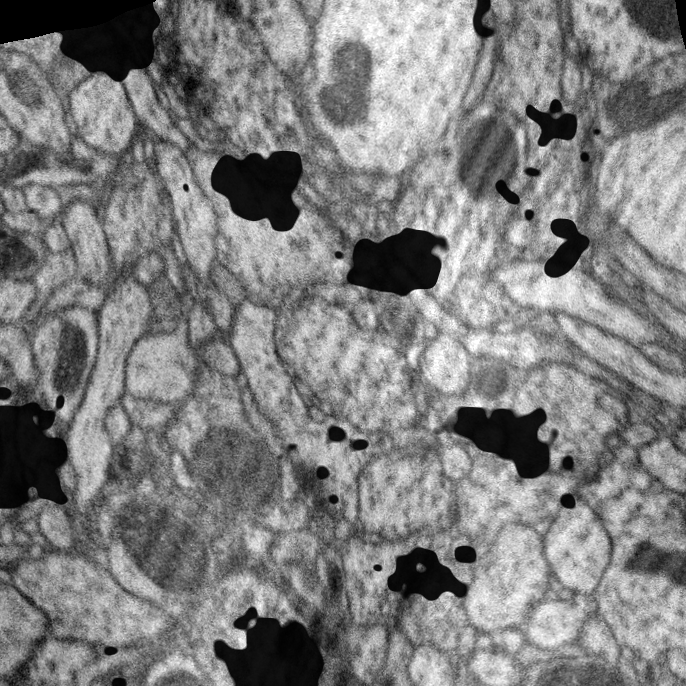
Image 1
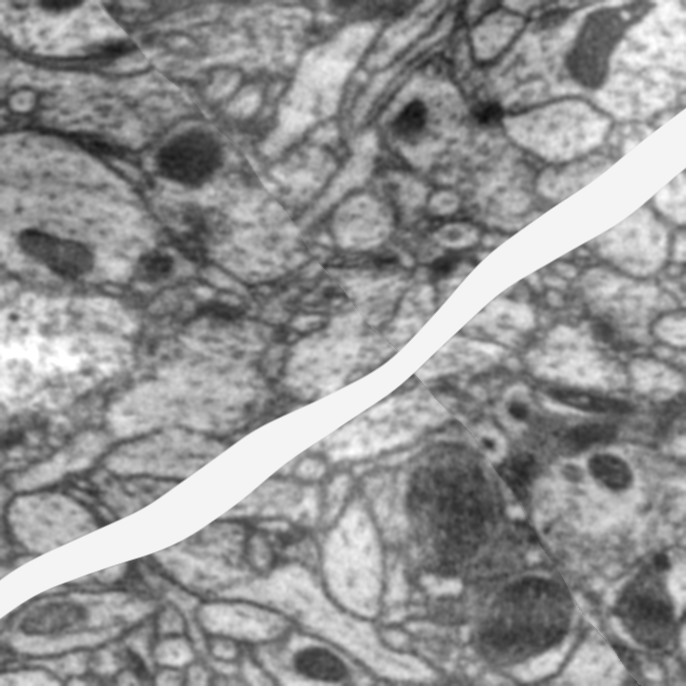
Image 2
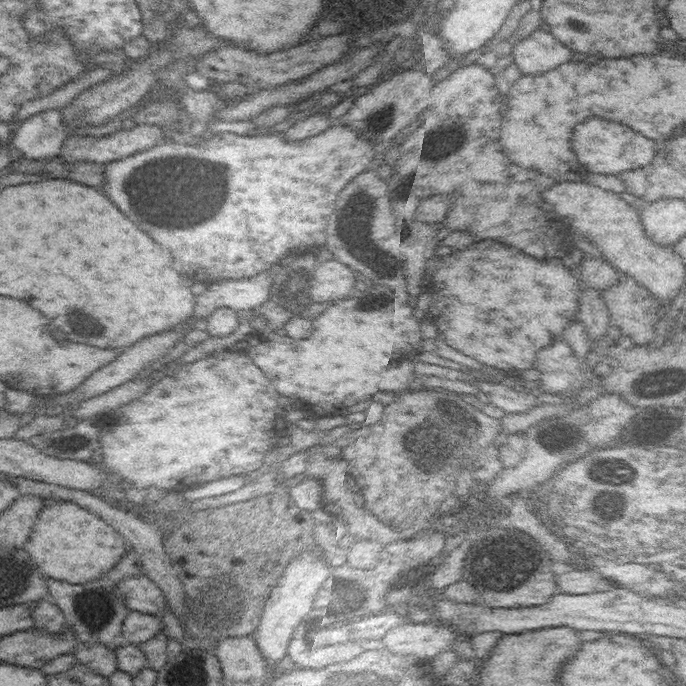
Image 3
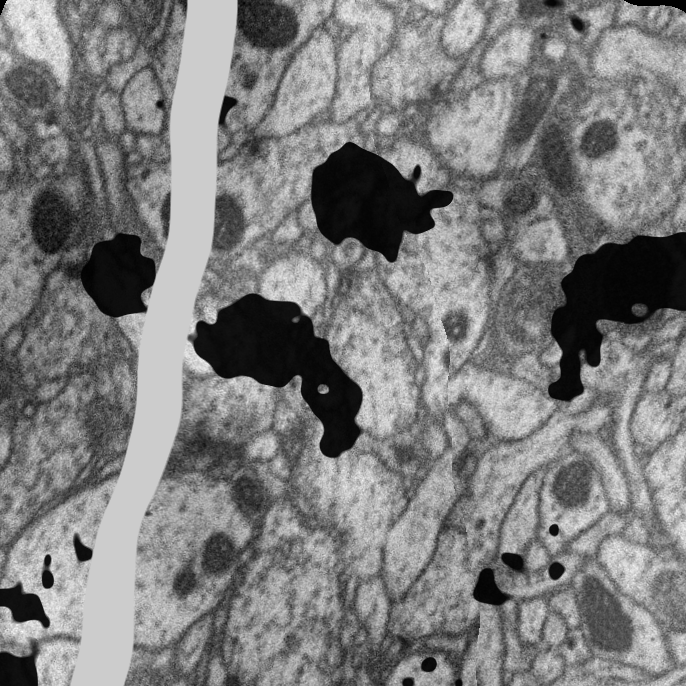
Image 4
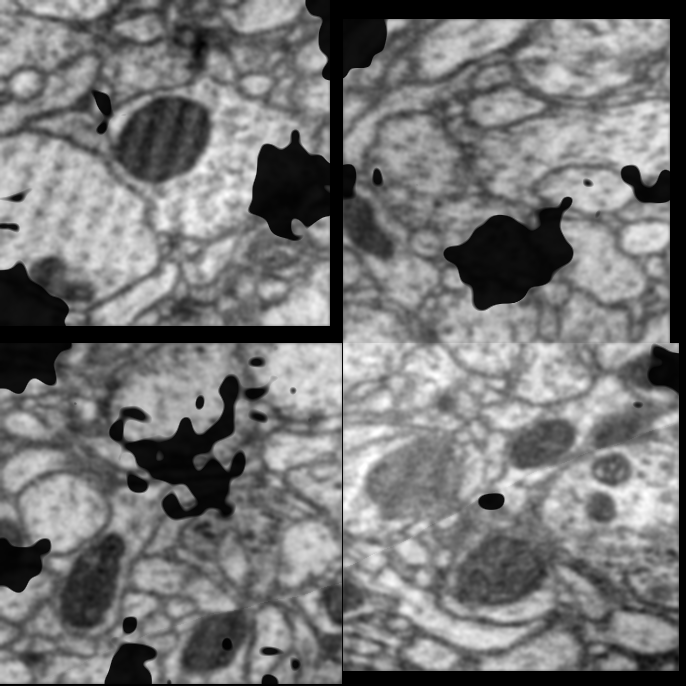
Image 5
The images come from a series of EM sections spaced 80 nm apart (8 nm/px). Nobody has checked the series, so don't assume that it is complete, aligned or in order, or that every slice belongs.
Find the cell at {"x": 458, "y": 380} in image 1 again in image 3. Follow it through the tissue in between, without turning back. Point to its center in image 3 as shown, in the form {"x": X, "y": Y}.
{"x": 333, "y": 280}

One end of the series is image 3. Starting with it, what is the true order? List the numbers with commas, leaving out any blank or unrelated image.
3, 5, 1, 2, 4

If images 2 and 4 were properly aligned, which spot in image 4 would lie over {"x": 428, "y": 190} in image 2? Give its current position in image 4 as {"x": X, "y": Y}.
{"x": 290, "y": 222}

